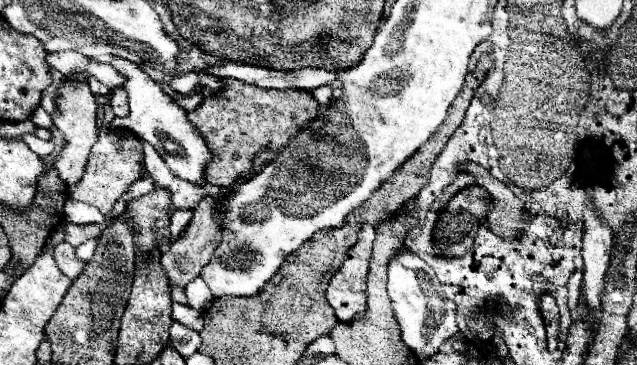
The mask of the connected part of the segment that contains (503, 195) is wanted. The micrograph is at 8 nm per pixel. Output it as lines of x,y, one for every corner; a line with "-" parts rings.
464,162
460,164
460,170
474,176
476,184
486,188
492,196
488,202
488,216
486,224
488,228
502,238
512,238
520,232
520,222
522,222
522,212
524,212
524,202
514,196
514,192
496,180
484,166
476,162

